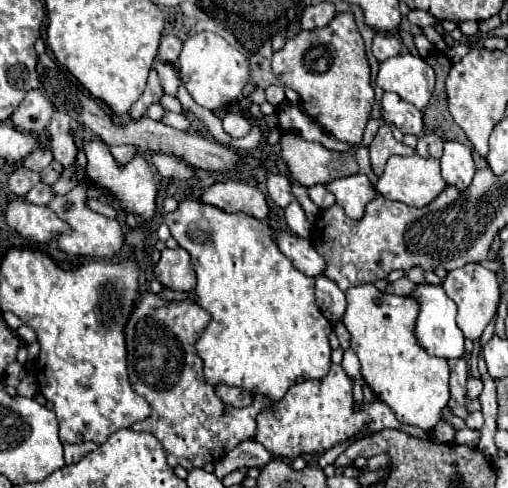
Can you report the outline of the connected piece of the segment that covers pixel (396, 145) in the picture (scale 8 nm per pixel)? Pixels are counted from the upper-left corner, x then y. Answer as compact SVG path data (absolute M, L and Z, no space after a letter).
M383 125L379 127L375 139L371 141L369 145L369 157L371 157L371 167L373 167L373 173L379 177L383 173L383 167L387 163L387 159L391 155L403 155L403 157L409 157L413 155L415 149L399 143L393 133L391 133L391 127L389 125Z

